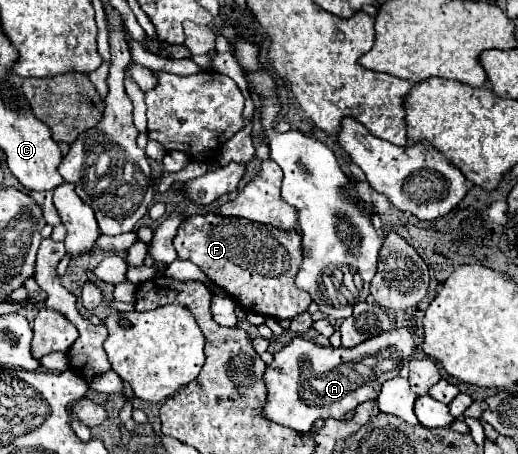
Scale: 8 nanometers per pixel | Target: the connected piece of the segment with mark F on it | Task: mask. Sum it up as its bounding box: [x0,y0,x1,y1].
[174,214,312,318]

